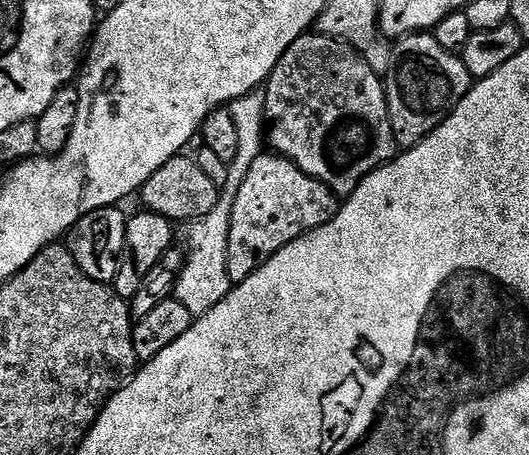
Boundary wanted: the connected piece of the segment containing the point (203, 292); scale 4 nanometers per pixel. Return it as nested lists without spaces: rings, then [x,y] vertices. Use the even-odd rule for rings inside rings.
[[[239,171],[234,174],[234,183],[222,186],[219,194],[217,207],[209,215],[205,215],[199,221],[190,222],[187,229],[187,245],[185,252],[187,262],[181,271],[181,275],[175,284],[174,300],[179,301],[189,310],[192,318],[205,315],[229,295],[233,287],[227,270],[227,248],[229,247],[229,219],[233,211],[233,199],[237,195],[241,183],[245,183],[245,172]]]

